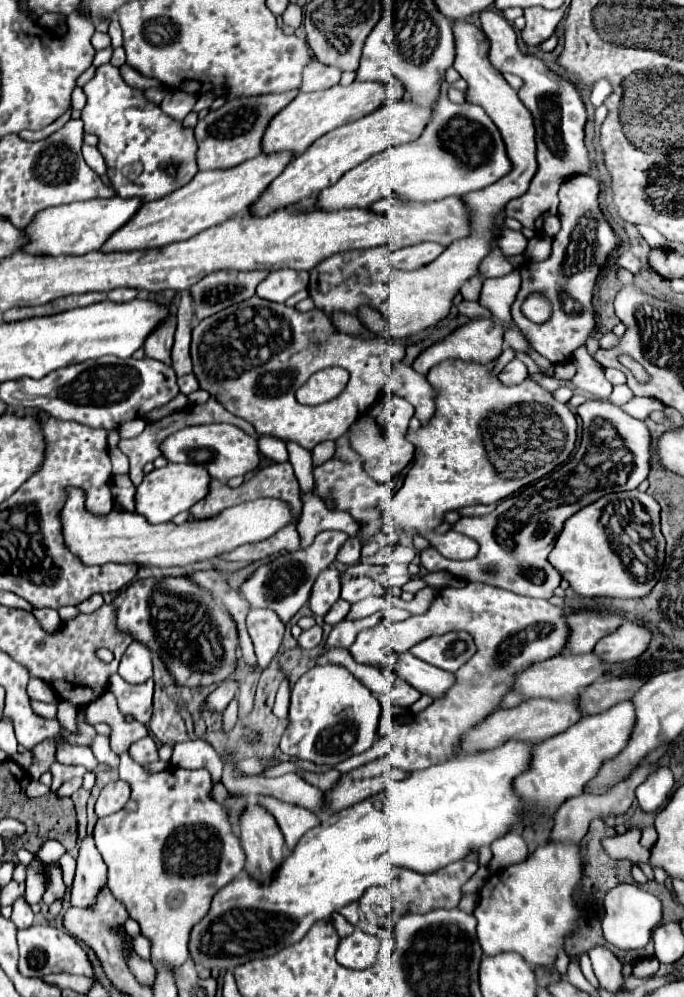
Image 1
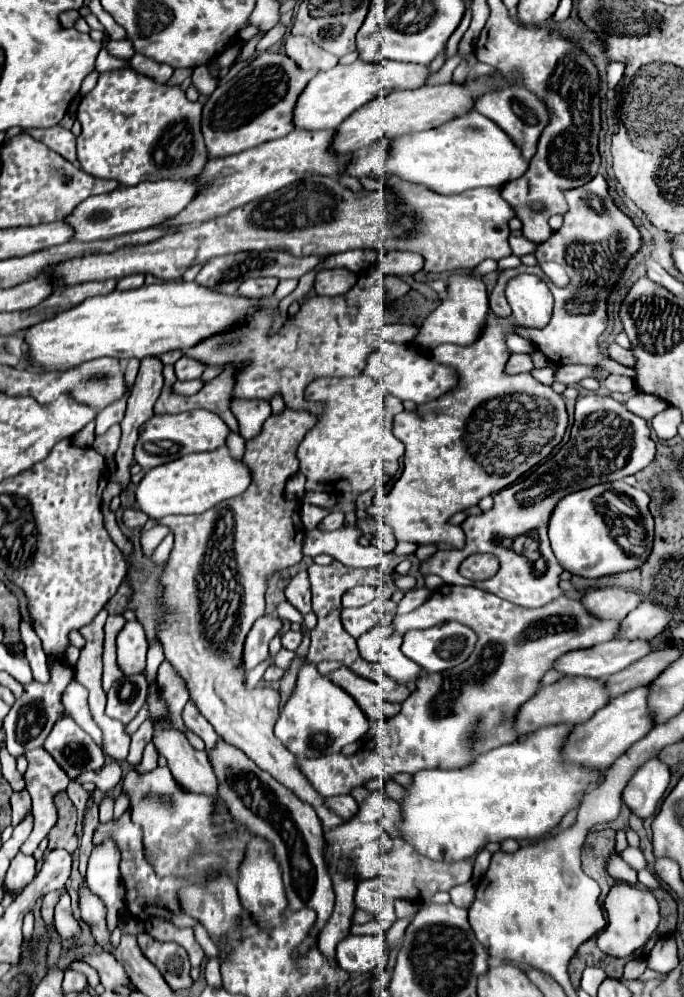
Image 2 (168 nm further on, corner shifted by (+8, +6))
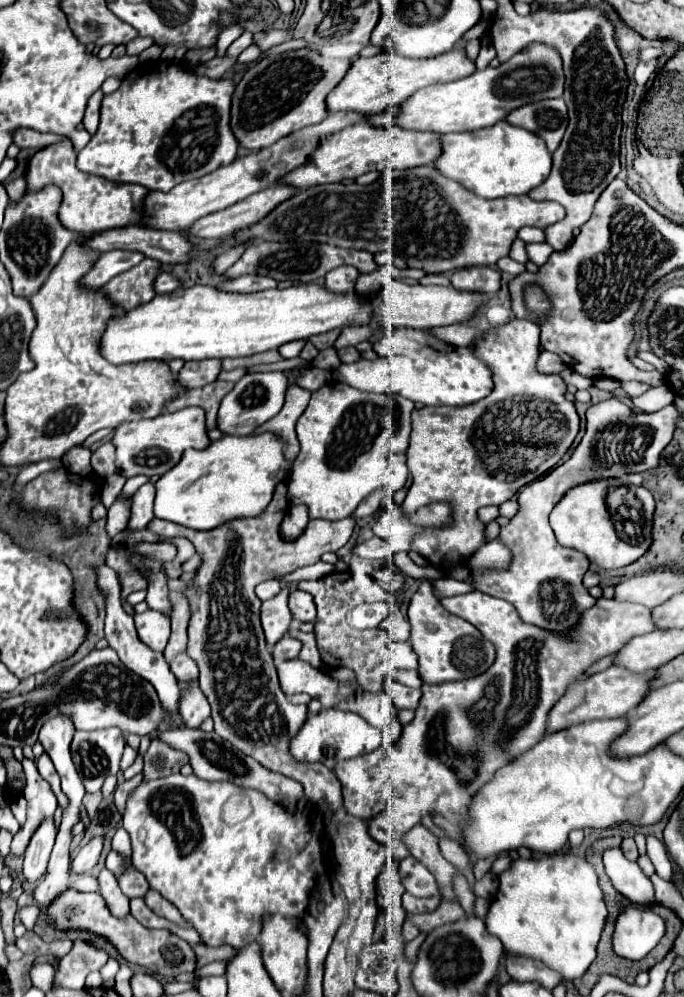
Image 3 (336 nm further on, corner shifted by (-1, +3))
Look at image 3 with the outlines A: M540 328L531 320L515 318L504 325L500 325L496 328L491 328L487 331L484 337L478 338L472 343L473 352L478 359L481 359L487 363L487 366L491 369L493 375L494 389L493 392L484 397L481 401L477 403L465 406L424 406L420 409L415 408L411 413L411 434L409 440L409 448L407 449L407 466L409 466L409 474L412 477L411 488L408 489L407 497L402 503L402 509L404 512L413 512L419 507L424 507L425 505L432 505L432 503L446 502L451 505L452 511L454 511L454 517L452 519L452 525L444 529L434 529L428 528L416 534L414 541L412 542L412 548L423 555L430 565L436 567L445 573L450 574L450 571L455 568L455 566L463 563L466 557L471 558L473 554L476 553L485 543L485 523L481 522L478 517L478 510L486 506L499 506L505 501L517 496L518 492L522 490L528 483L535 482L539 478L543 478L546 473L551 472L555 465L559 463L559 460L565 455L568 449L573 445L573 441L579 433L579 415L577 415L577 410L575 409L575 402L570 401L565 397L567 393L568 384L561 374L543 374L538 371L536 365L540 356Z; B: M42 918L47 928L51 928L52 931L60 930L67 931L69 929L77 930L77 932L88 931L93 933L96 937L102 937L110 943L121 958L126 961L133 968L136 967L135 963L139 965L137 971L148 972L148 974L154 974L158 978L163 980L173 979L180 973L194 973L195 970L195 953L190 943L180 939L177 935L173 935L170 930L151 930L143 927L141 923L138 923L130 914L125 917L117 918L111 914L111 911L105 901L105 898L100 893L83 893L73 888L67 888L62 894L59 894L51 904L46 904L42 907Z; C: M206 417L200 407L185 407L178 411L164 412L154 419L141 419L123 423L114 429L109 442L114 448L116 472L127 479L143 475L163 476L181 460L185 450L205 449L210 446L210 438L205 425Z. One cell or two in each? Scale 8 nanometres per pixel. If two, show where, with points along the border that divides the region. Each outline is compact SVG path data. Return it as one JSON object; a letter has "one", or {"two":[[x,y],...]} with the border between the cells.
{"A":"one","B":"one","C":"one"}

